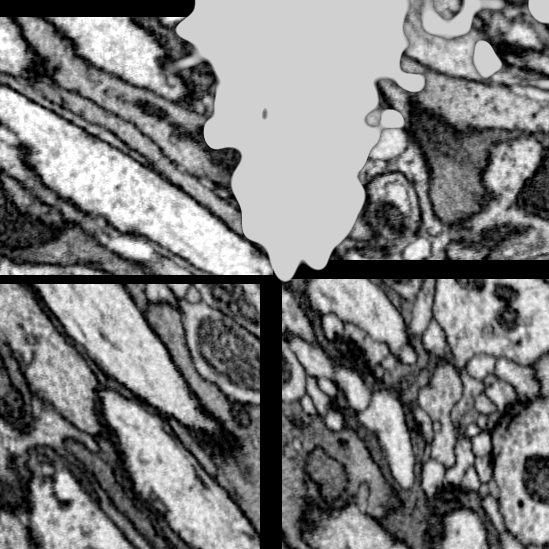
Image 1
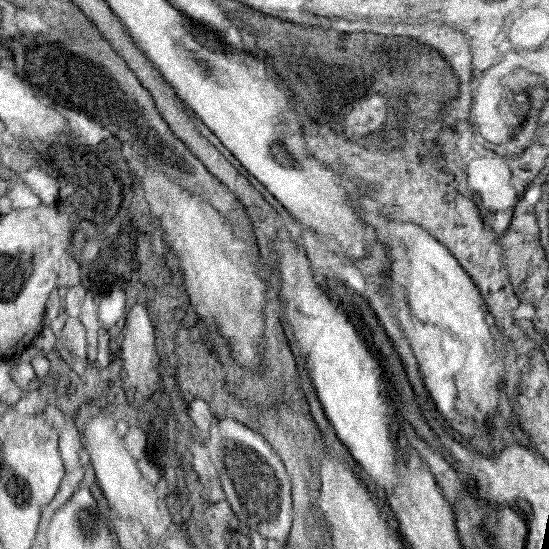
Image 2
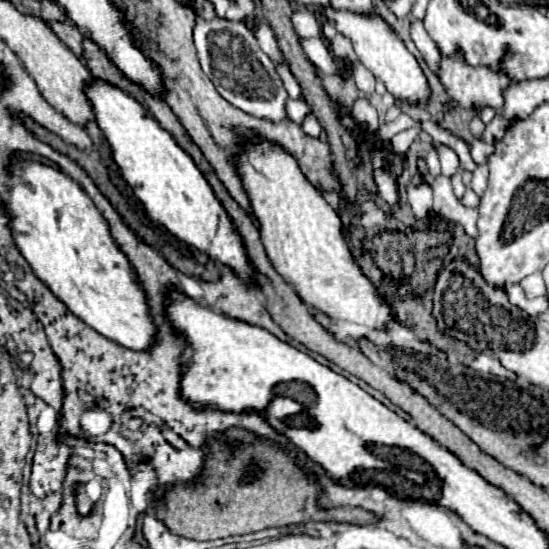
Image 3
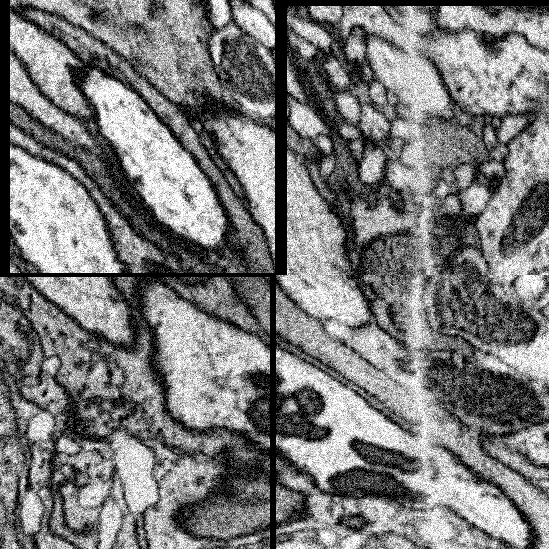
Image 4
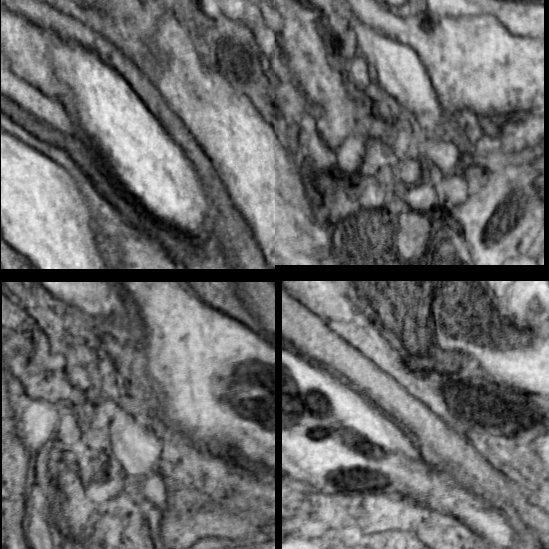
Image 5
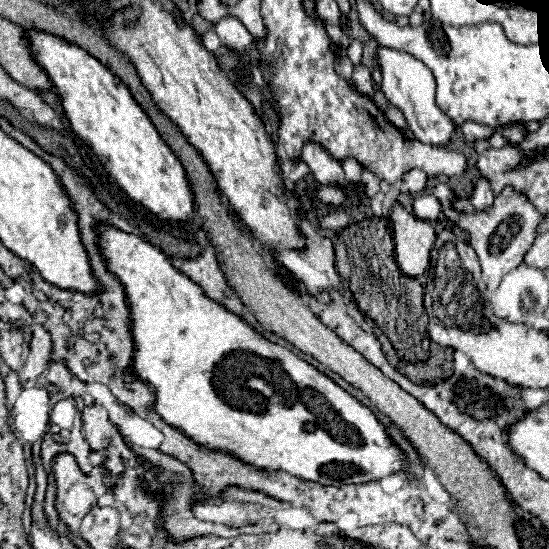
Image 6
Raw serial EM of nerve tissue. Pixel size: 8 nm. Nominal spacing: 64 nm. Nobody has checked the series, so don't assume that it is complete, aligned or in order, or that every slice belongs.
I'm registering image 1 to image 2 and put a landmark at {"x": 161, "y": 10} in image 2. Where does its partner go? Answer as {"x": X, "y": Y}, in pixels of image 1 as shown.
{"x": 178, "y": 242}

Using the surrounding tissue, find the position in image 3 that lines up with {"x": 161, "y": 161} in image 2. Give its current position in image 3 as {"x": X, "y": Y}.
{"x": 414, "y": 354}

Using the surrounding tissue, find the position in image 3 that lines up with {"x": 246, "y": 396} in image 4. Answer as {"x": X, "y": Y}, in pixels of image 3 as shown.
{"x": 251, "y": 388}

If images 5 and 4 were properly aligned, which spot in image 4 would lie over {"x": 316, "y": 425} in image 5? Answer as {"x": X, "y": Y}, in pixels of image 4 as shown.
{"x": 311, "y": 426}

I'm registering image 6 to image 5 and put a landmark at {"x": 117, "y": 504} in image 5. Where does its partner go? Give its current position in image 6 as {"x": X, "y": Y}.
{"x": 116, "y": 497}

